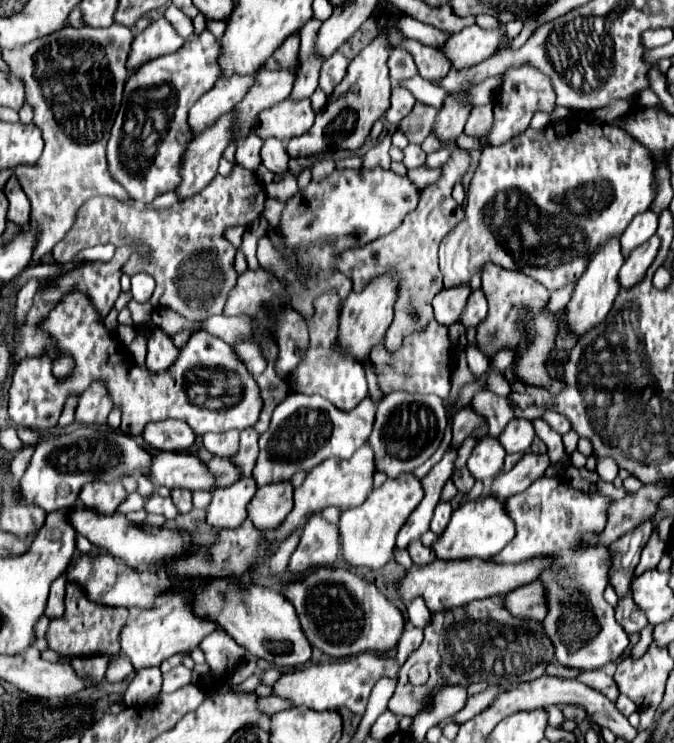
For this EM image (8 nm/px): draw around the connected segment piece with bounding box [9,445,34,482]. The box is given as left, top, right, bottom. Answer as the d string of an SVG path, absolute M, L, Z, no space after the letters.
M26 445L22 451L18 451L18 453L12 457L9 470L16 482L22 478L26 467L28 467L28 463L30 463L30 459L32 459L32 453L34 453L34 447L32 447L32 445Z

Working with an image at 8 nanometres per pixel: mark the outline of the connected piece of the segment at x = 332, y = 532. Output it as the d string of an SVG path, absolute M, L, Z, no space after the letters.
M320 513L310 517L302 529L300 543L290 557L290 573L302 577L308 569L326 567L336 561L340 553L340 531L338 525L326 521Z

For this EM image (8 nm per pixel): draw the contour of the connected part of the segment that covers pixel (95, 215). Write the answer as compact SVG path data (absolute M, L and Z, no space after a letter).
M236 165L228 177L216 175L212 179L212 183L208 187L204 187L200 193L196 193L168 209L146 209L144 205L130 205L130 203L124 203L124 201L118 201L112 197L92 197L78 209L74 225L64 235L64 239L54 245L52 257L58 263L66 263L80 249L84 249L88 245L112 243L114 247L120 247L120 245L128 245L128 243L144 243L150 247L150 259L132 255L130 263L126 263L122 267L122 273L128 277L132 277L136 273L152 275L156 281L154 295L150 299L152 307L154 309L172 309L174 313L184 317L188 323L202 325L208 317L222 315L228 295L236 287L236 279L238 279L238 273L234 271L236 249L224 237L224 231L228 227L236 227L236 225L250 225L256 217L262 215L264 201L266 201L266 193L264 193L262 185L258 183L256 175L252 171L242 169L240 165Z

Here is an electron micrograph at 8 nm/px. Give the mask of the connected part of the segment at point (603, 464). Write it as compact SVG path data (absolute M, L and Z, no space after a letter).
M598 457L598 475L606 483L612 483L616 479L616 475L618 475L616 461L614 459L608 459L608 457Z

